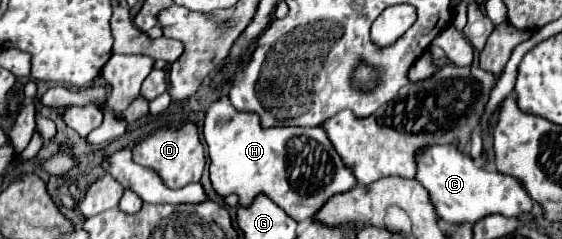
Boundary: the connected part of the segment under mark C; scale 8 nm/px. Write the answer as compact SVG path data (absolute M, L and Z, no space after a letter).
M455 141L447 145L425 145L421 149L421 157L425 155L429 155L433 161L417 161L415 179L427 189L439 219L447 223L475 223L491 213L517 217L519 213L531 211L533 199L527 195L525 187L519 185L517 177L507 177L503 173L477 167L471 155L461 151Z

